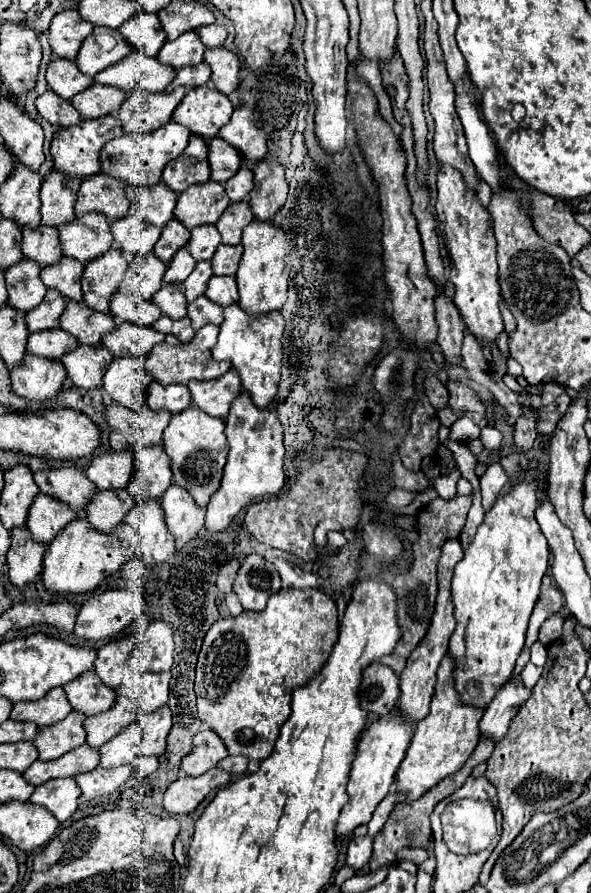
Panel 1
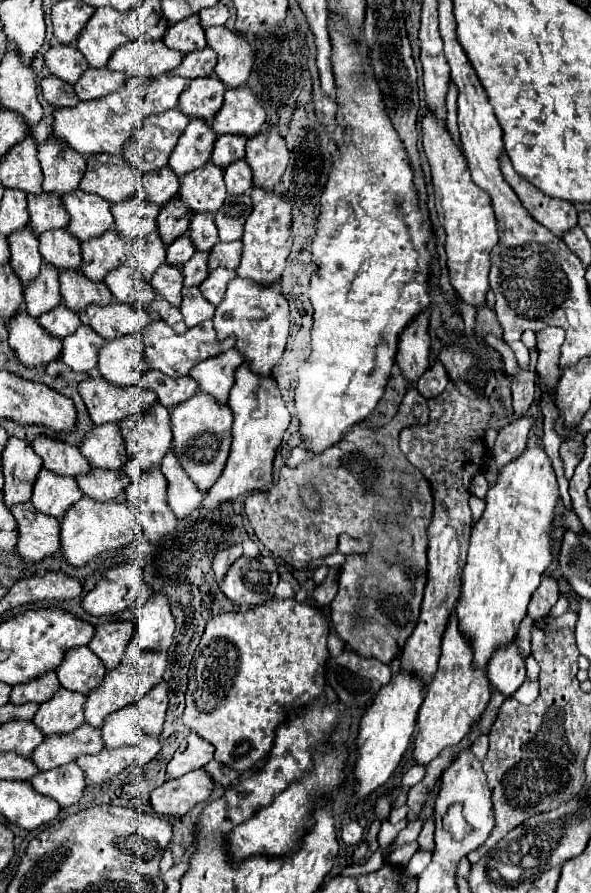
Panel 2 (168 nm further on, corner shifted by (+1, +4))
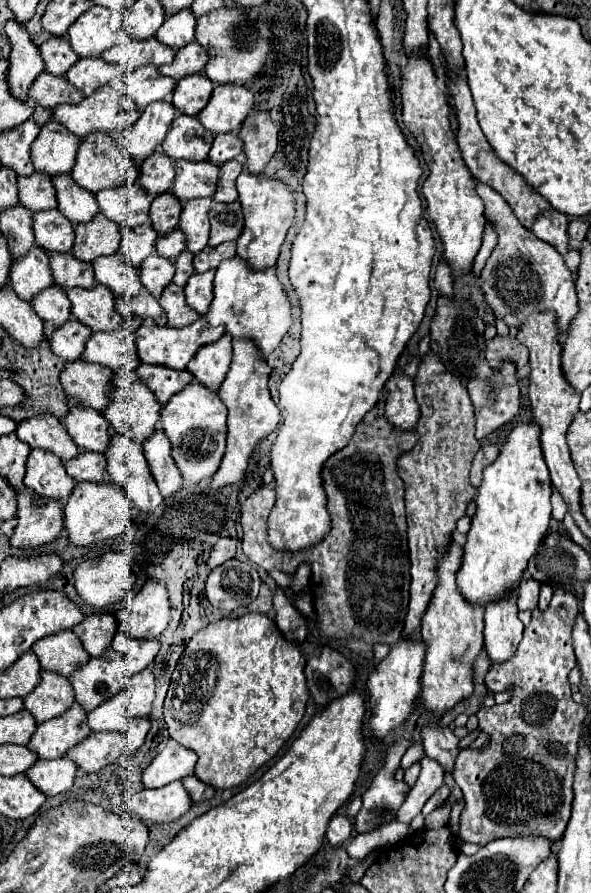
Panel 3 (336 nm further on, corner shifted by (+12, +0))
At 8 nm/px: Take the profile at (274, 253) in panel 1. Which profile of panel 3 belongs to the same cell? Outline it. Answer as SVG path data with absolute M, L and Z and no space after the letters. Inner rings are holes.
M243 170L237 180L239 202L245 214L245 228L237 240L237 254L247 260L253 270L265 270L277 262L285 234L295 218L295 196L285 182L265 174L251 174Z

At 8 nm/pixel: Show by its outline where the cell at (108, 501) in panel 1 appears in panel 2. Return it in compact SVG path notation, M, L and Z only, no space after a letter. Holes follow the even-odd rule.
M94 468L86 476L78 476L76 482L86 498L98 502L110 502L124 496L130 478L126 472L102 472L100 468Z

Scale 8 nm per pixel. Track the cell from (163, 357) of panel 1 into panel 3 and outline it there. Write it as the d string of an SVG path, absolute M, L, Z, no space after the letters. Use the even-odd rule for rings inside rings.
M203 316L195 320L193 324L187 324L183 328L169 328L169 326L157 326L151 318L145 318L143 324L137 328L137 346L139 346L139 360L143 364L163 364L173 370L183 370L187 362L195 356L195 352L209 342L215 342L223 336L225 328L217 326L211 328Z

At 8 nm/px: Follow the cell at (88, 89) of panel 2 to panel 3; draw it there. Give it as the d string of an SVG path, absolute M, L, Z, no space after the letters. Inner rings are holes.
M81 58L67 72L69 82L77 86L85 96L91 96L99 86L109 84L117 76L119 76L117 66L105 62L103 58Z

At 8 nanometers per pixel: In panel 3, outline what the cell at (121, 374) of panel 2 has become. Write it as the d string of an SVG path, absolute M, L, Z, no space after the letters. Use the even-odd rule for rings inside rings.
M141 318L125 320L117 330L111 332L93 332L85 342L83 360L103 364L109 370L115 368L135 368L139 366L139 356L135 348L135 330L139 328Z

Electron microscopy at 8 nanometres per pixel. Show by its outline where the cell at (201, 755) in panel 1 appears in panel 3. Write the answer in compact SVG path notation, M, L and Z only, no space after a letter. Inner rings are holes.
M169 744L143 770L141 782L145 788L167 786L173 780L191 776L195 772L195 762L197 762L195 752L179 744Z

